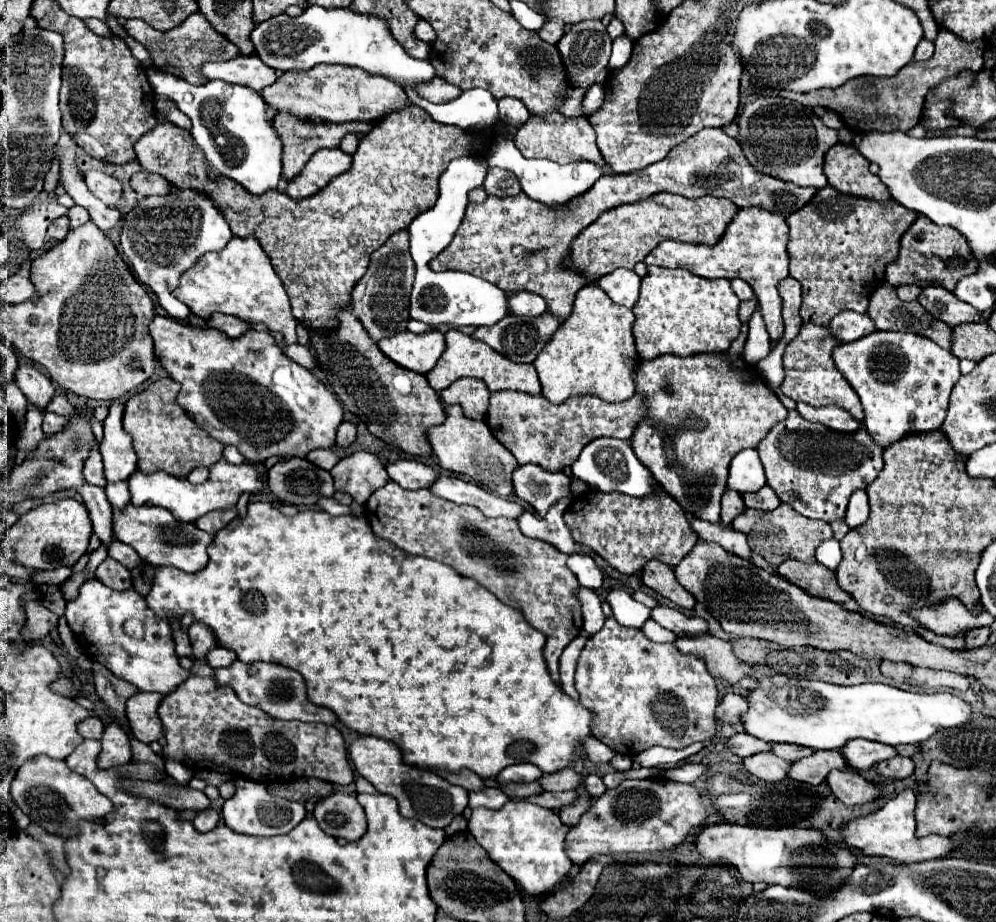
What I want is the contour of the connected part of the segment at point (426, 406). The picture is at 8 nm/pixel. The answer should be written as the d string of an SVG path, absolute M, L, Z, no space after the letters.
M350 310L340 312L340 328L330 334L312 332L318 366L342 404L356 414L368 430L386 444L398 446L412 456L432 456L428 430L444 424L446 412L438 392L428 384L426 376L394 364L378 344L368 336L358 318Z

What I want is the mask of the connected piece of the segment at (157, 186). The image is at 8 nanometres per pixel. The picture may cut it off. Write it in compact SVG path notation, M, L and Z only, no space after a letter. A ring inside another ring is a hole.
M138 172L138 174L134 174L132 176L132 180L130 180L130 186L138 192L138 194L142 194L142 196L152 196L152 194L156 194L156 196L166 196L166 194L170 194L170 184L162 178L162 176L156 176L156 174L152 174L152 172Z

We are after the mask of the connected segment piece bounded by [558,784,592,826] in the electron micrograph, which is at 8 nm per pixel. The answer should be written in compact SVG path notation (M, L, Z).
M580 784L580 788L578 788L578 800L574 802L574 804L570 804L570 806L564 806L564 808L560 808L560 818L562 818L562 822L564 824L568 824L568 826L574 826L574 824L578 824L578 820L580 820L580 816L590 808L590 804L592 804L592 800L590 800L590 794L586 792L586 788Z

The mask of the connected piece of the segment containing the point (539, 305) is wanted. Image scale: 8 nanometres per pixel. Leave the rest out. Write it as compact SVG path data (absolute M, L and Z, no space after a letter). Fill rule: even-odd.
M530 292L510 294L510 314L516 316L542 316L548 312L548 304Z

